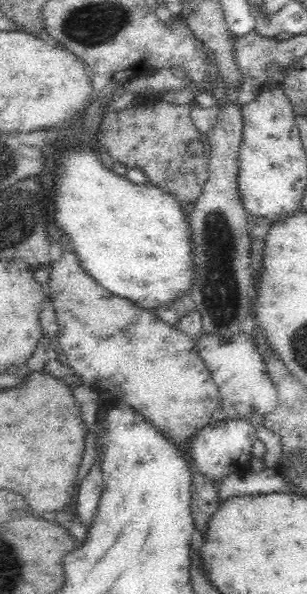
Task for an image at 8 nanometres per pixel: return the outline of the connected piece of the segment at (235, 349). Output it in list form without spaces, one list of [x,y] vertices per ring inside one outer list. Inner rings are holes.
[[[240,332],[229,342],[222,342],[214,334],[203,333],[195,340],[195,346],[206,367],[210,370],[223,399],[221,410],[212,419],[212,424],[224,419],[242,418],[246,420],[250,415],[256,414],[264,417],[275,411],[276,388],[272,380],[266,376],[264,360],[256,349],[256,344],[252,342],[252,335]]]

